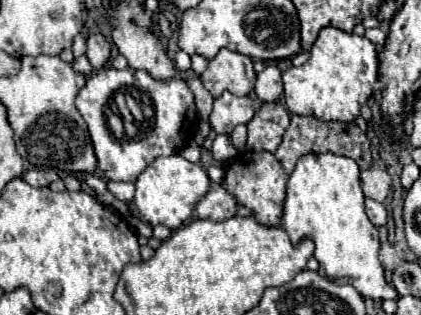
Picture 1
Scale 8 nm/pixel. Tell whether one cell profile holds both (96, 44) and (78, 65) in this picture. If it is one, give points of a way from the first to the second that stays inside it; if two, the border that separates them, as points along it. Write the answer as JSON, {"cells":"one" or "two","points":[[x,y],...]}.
{"cells":"two","points":[[86,54],[95,71]]}

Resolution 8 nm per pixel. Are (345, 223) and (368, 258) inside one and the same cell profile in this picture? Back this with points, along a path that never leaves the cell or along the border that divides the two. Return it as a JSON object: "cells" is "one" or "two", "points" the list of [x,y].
{"cells":"one","points":[[359,241]]}

